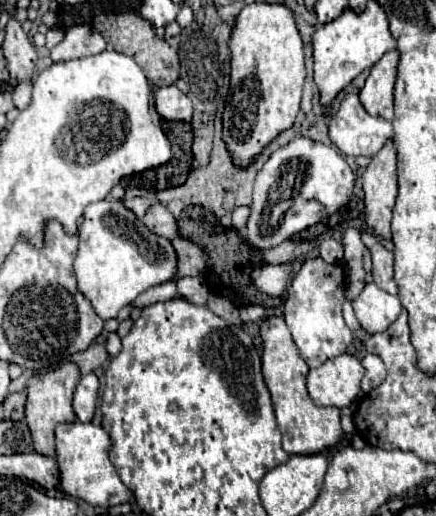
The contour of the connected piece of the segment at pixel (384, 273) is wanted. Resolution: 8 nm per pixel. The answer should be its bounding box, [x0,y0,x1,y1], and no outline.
[362,232,398,294]

